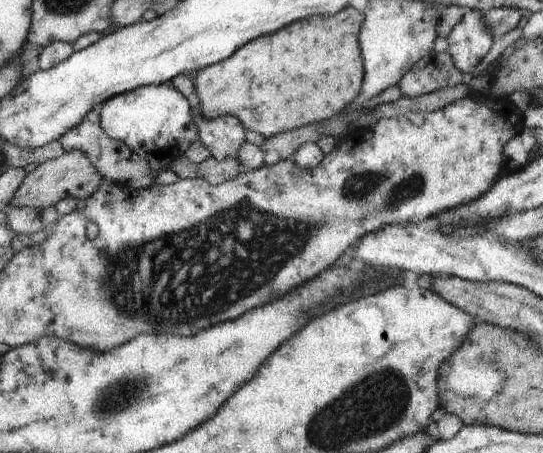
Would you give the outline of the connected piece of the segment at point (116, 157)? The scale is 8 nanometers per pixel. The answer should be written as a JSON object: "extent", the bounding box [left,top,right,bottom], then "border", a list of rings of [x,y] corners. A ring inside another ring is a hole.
{"extent":[58,109,154,189],"border":[[[97,109],[89,111],[78,127],[66,132],[58,141],[65,152],[74,150],[82,152],[102,179],[127,185],[134,189],[146,189],[154,185],[152,165],[136,154],[132,154],[125,143],[117,142],[106,135],[106,132],[101,128],[100,115]]]}

